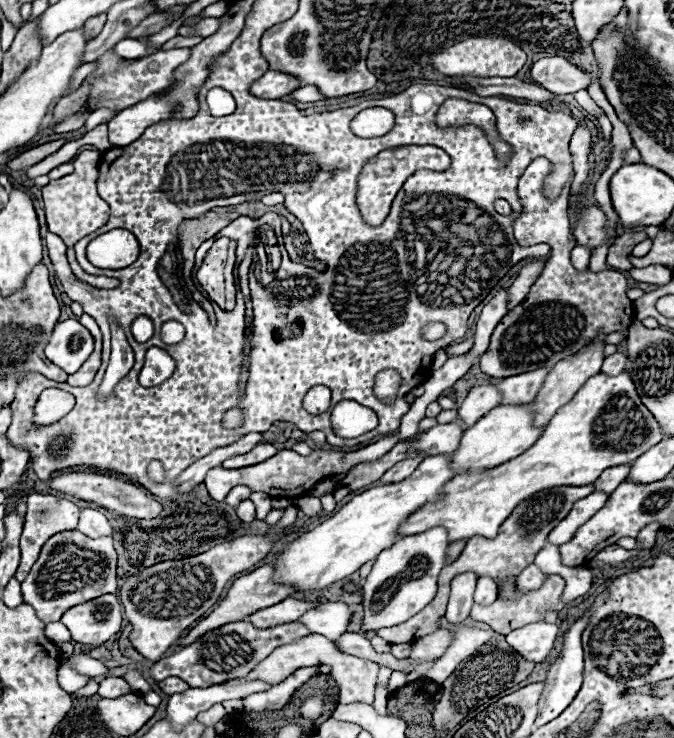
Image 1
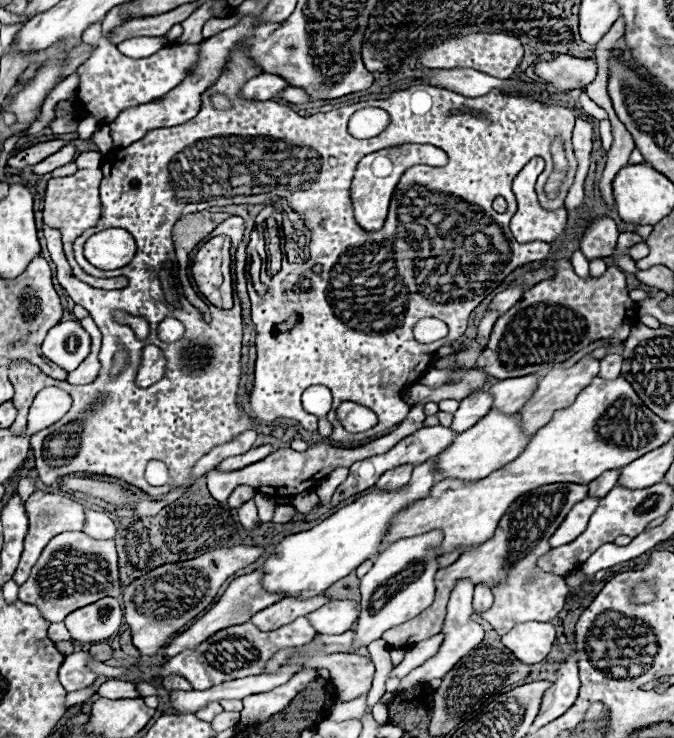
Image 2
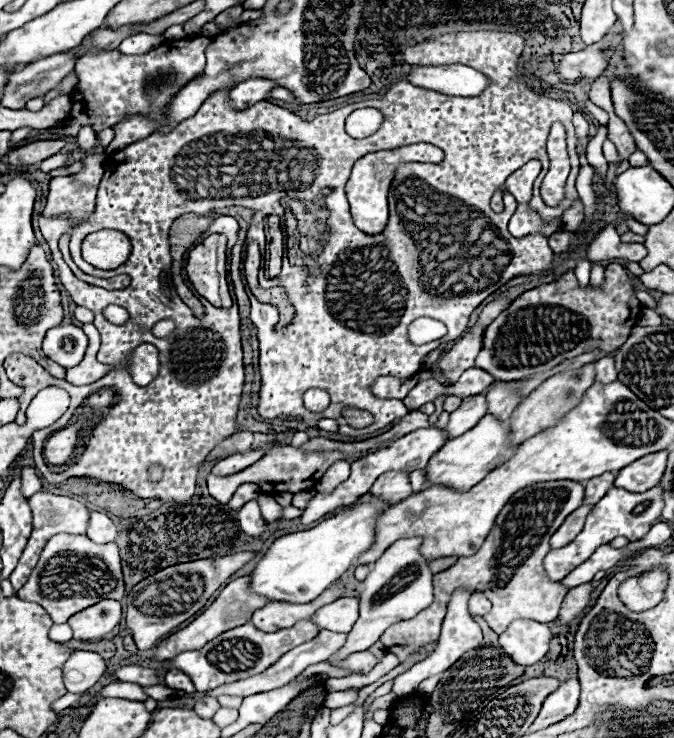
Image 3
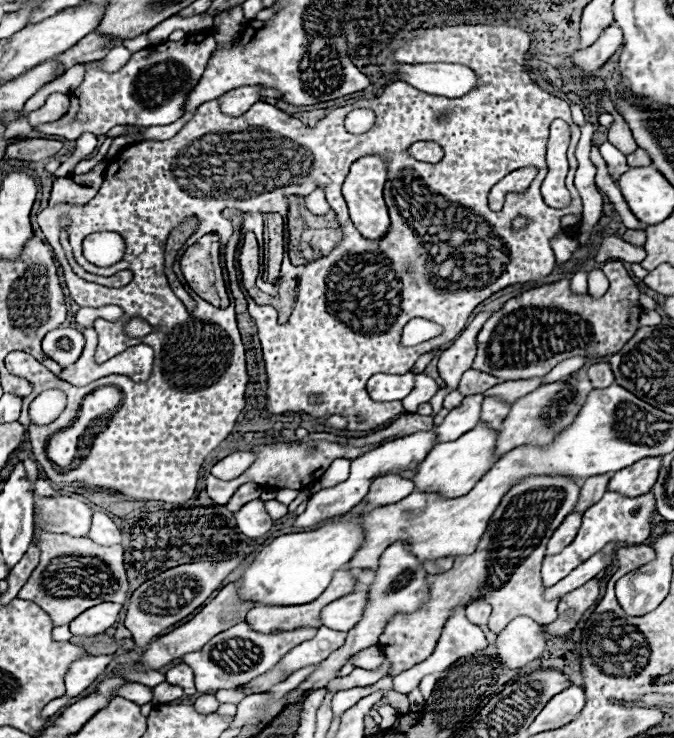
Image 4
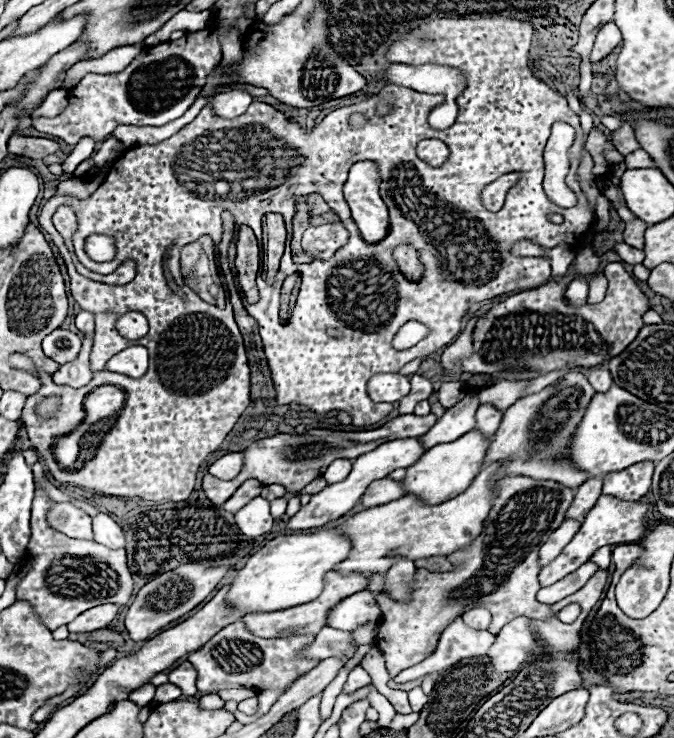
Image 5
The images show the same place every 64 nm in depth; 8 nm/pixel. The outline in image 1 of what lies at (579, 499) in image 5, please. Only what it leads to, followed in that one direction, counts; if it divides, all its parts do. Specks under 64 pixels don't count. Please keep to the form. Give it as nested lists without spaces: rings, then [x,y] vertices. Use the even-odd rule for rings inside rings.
[[[624,464],[624,466],[614,466],[614,468],[608,468],[600,474],[600,478],[594,482],[594,490],[596,492],[614,492],[616,486],[620,482],[624,482],[628,478],[628,472],[630,472],[630,464]]]

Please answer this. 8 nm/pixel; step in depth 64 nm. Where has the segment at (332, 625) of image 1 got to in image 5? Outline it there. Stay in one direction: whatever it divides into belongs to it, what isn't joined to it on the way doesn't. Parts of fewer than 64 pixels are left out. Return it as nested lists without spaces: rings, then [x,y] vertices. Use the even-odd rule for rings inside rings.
[[[362,590],[344,598],[340,604],[334,606],[334,610],[330,610],[328,626],[340,630],[354,630],[360,628],[360,624],[368,624],[378,618],[380,606],[376,604],[374,594],[370,590]]]

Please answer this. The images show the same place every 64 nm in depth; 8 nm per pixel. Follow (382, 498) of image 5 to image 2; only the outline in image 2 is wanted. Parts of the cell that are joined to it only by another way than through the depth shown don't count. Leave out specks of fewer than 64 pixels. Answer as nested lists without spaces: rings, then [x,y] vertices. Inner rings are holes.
[[[400,466],[400,468],[388,470],[376,482],[376,490],[398,490],[398,488],[404,488],[408,484],[408,480],[410,480],[410,474],[412,474],[412,466]]]

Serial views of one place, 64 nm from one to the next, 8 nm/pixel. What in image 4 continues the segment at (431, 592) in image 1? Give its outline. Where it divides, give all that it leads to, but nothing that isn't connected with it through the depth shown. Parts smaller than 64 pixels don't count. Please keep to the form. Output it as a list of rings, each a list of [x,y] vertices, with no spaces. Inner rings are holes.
[[[392,544],[392,548],[388,548],[384,552],[384,556],[380,558],[380,568],[376,570],[376,580],[372,584],[372,588],[368,590],[368,606],[364,612],[364,618],[360,620],[360,624],[356,624],[350,632],[348,632],[348,640],[342,648],[338,648],[336,652],[332,652],[332,656],[328,656],[324,662],[320,662],[320,666],[306,678],[302,680],[284,700],[282,708],[288,708],[296,702],[306,700],[312,692],[326,688],[330,680],[334,680],[340,672],[340,668],[350,660],[352,654],[376,646],[380,632],[384,628],[384,622],[388,622],[396,612],[414,612],[426,598],[428,598],[428,586],[426,586],[426,570],[422,568],[422,562],[416,560],[408,550],[404,550],[404,544]]]

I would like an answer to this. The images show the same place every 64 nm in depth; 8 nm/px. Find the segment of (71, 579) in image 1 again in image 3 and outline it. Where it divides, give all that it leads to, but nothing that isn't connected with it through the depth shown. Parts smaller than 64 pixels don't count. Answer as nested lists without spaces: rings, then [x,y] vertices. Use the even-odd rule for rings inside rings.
[[[60,533],[46,542],[42,556],[32,570],[28,582],[18,590],[18,598],[40,604],[56,624],[64,624],[76,612],[98,604],[100,600],[122,600],[124,576],[120,566],[120,550],[116,544],[94,544],[88,536]]]

